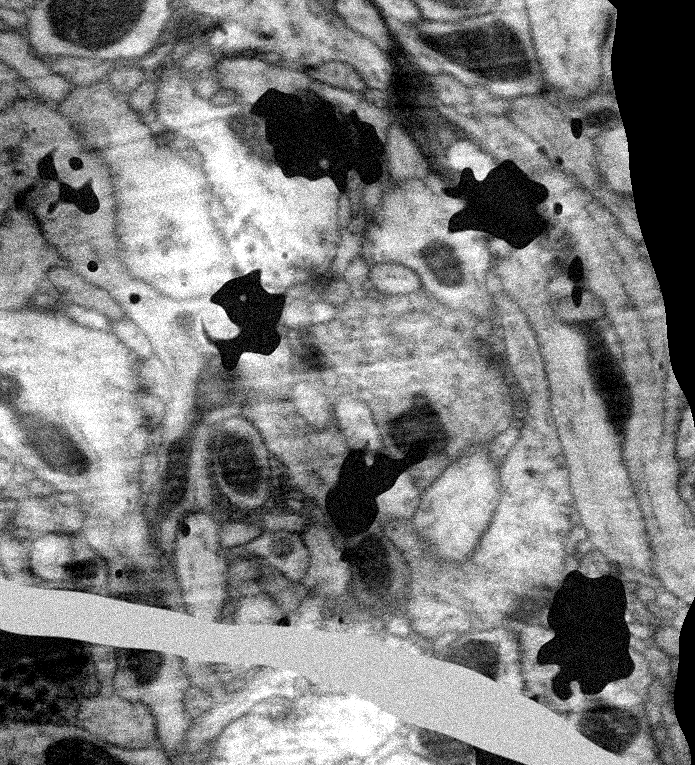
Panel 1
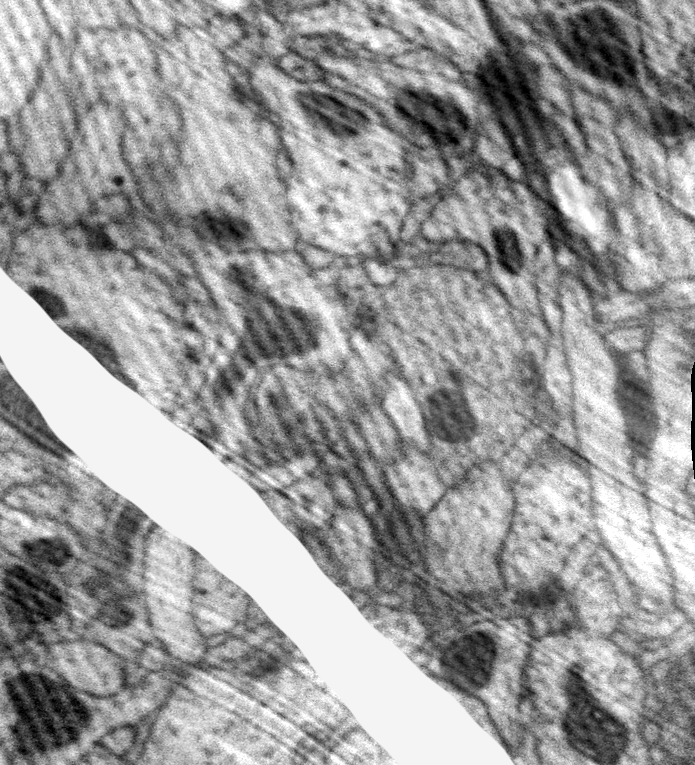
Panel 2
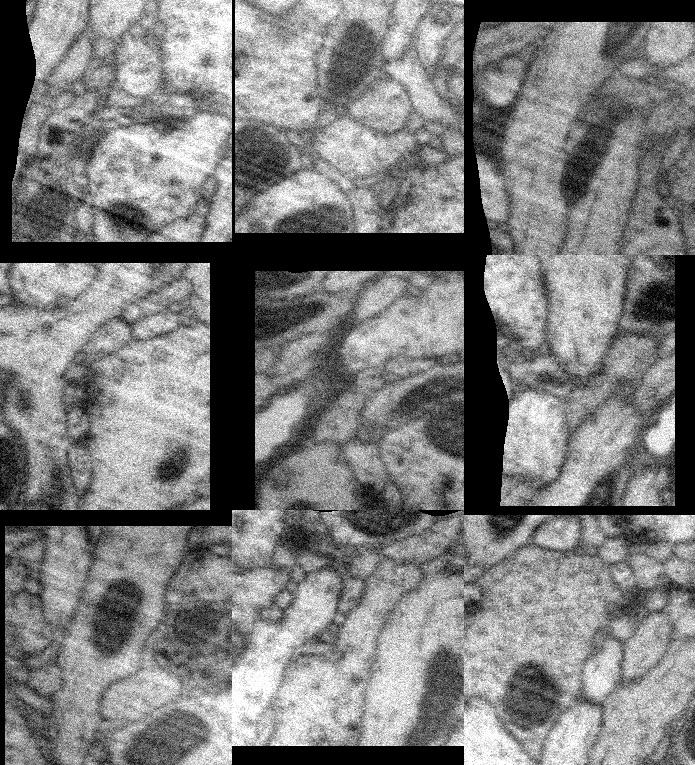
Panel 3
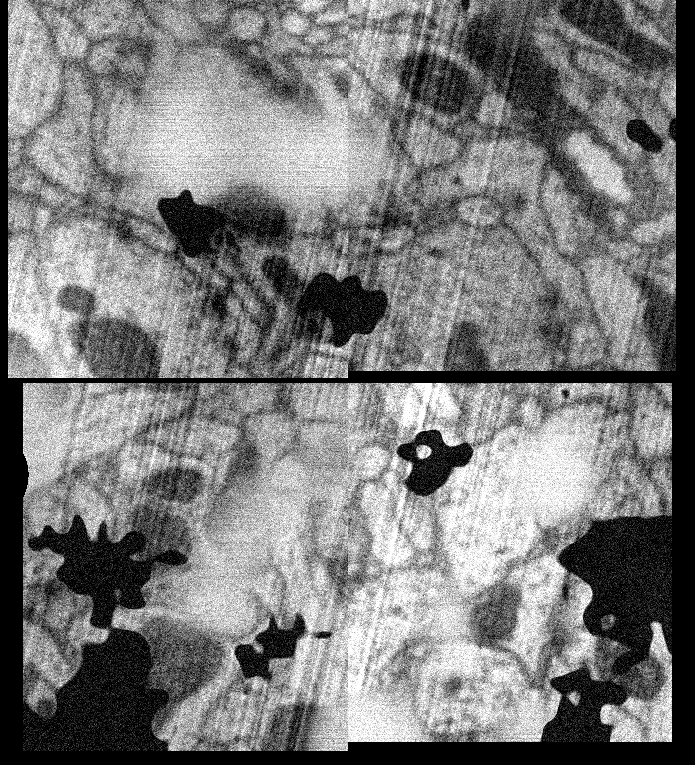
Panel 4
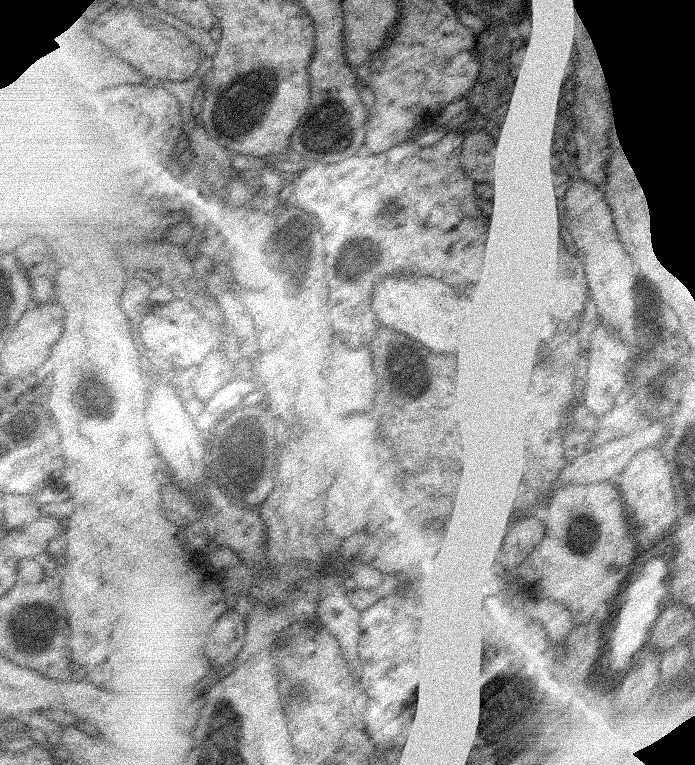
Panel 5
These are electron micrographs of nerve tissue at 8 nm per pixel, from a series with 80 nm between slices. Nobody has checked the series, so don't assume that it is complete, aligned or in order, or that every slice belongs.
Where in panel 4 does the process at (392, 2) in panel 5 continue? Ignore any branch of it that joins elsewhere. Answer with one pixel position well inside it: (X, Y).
(618, 737)

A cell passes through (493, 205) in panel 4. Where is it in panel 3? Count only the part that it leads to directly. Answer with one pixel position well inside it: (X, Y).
(559, 534)

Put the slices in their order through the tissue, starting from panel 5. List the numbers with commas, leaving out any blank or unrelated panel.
5, 3, 1, 2, 4

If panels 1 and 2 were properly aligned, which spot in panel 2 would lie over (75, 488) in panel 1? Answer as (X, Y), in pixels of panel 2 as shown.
(50, 469)

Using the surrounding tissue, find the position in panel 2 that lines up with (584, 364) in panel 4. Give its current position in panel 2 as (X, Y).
(555, 428)

